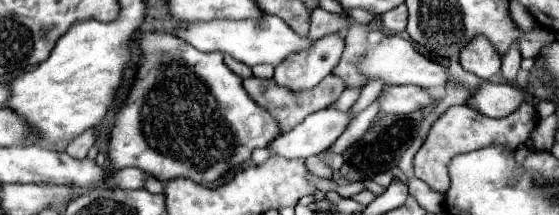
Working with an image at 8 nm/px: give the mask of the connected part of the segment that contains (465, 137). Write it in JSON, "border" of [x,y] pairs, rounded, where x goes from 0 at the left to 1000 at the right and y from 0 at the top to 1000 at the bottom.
{"border":[[[941,474],[905,549],[873,549],[832,484],[809,493],[773,577],[755,688],[744,707],[744,726],[741,726],[744,828],[762,847],[780,893],[798,893],[801,856],[805,856],[798,772],[812,716],[859,698],[877,670],[902,670],[902,679],[923,698],[930,670],[937,670],[948,642],[948,614],[955,605],[955,586],[959,586],[959,512],[955,512],[955,493],[948,493]]]}

